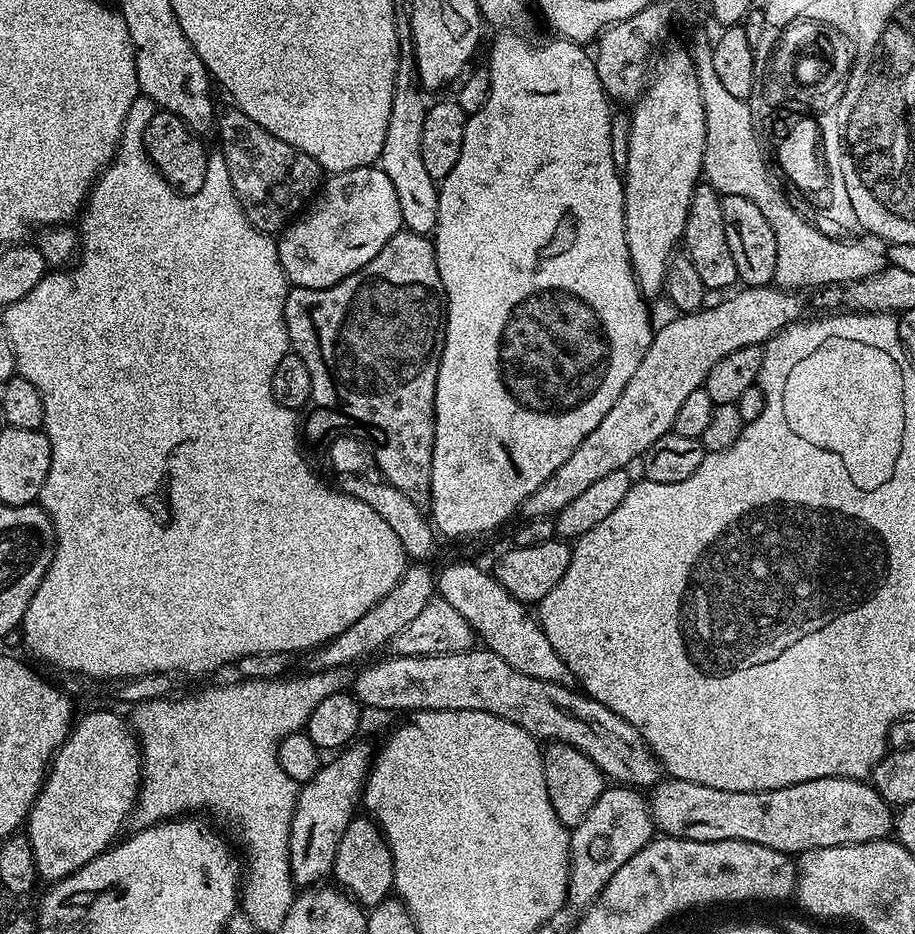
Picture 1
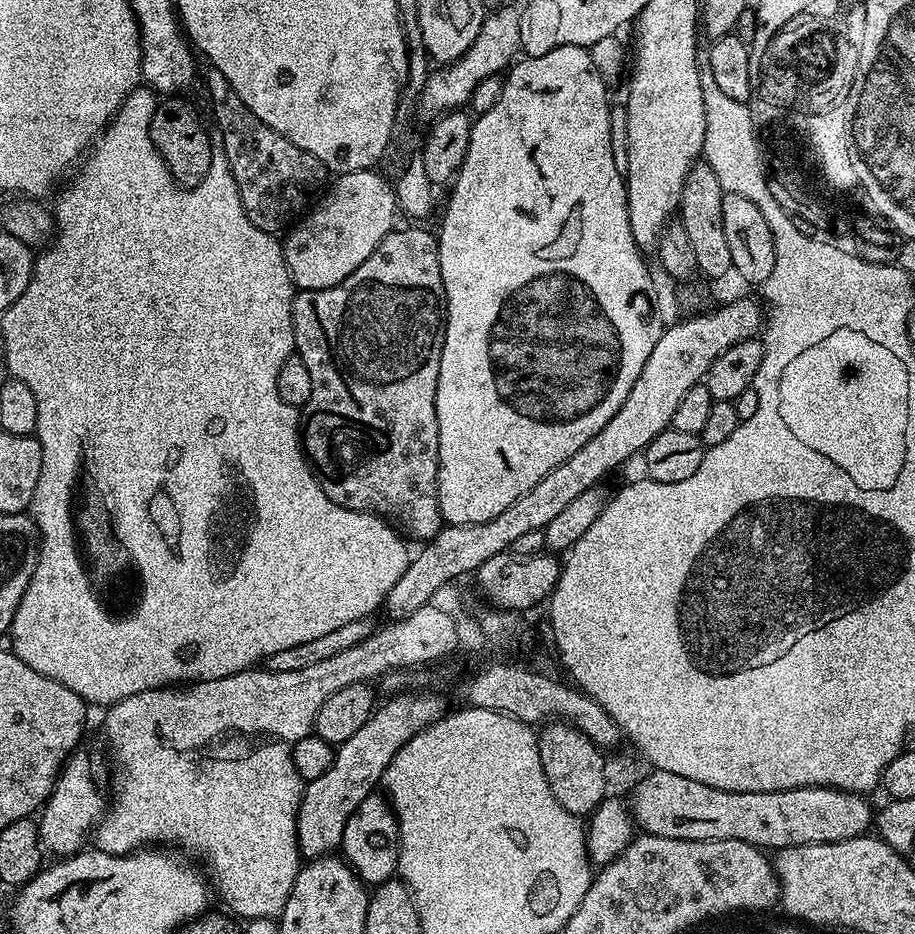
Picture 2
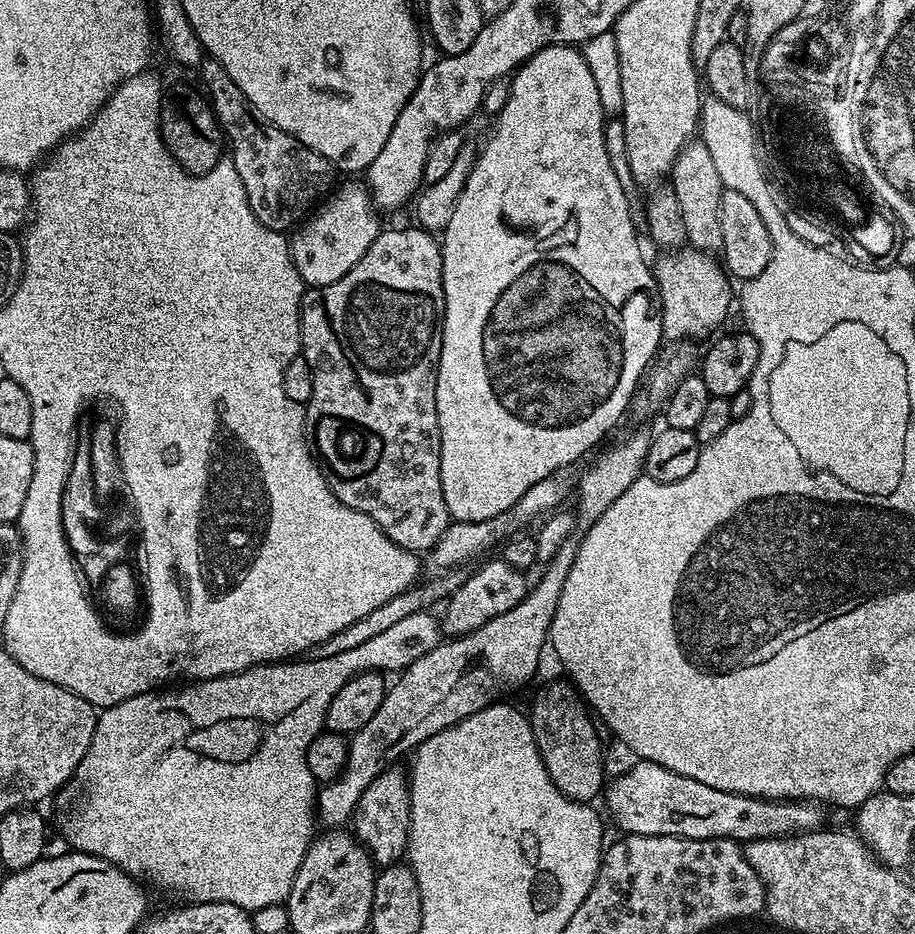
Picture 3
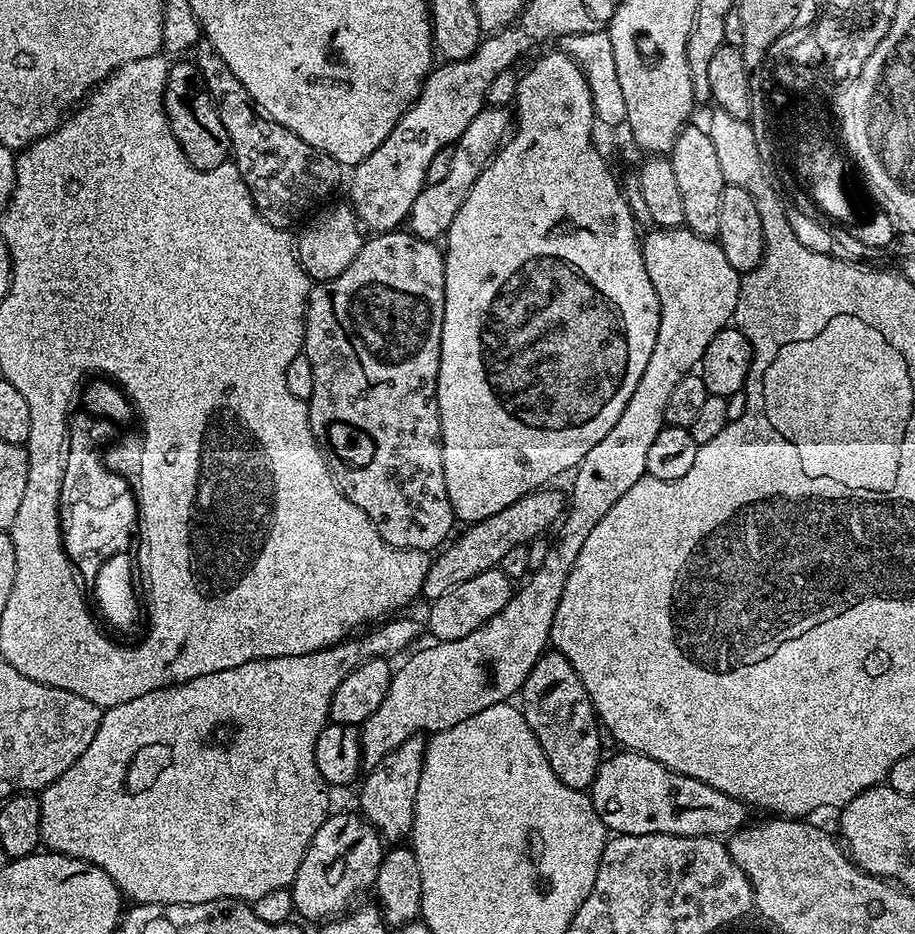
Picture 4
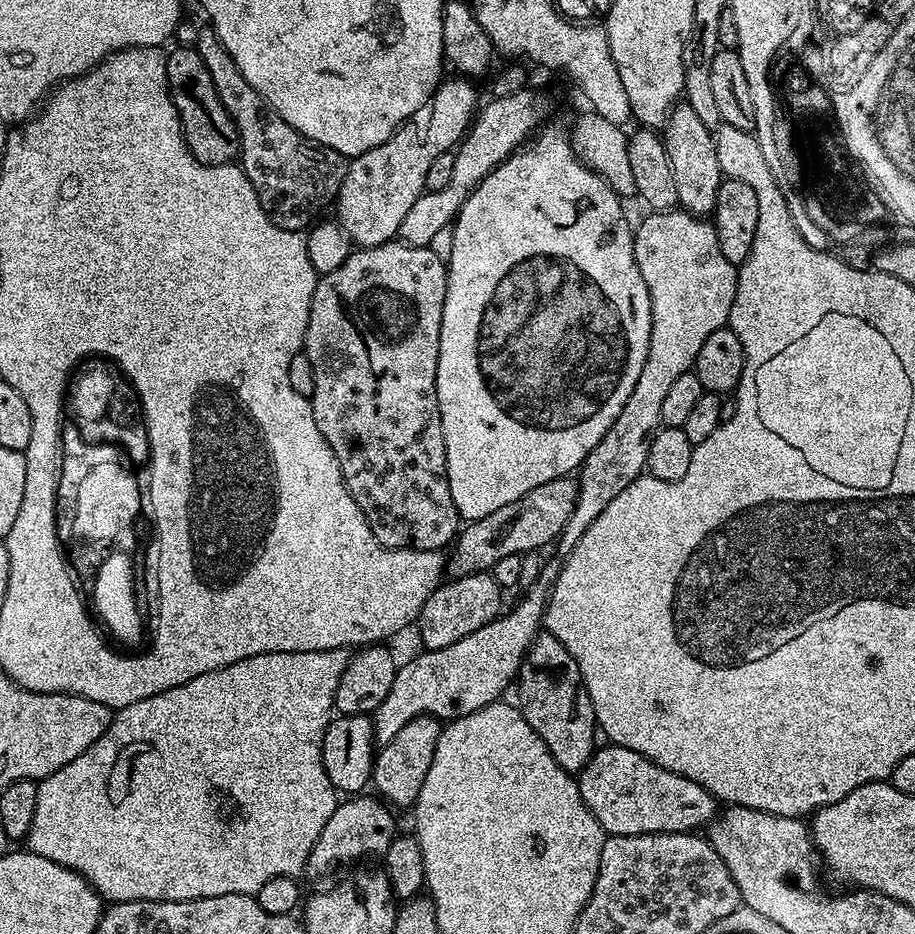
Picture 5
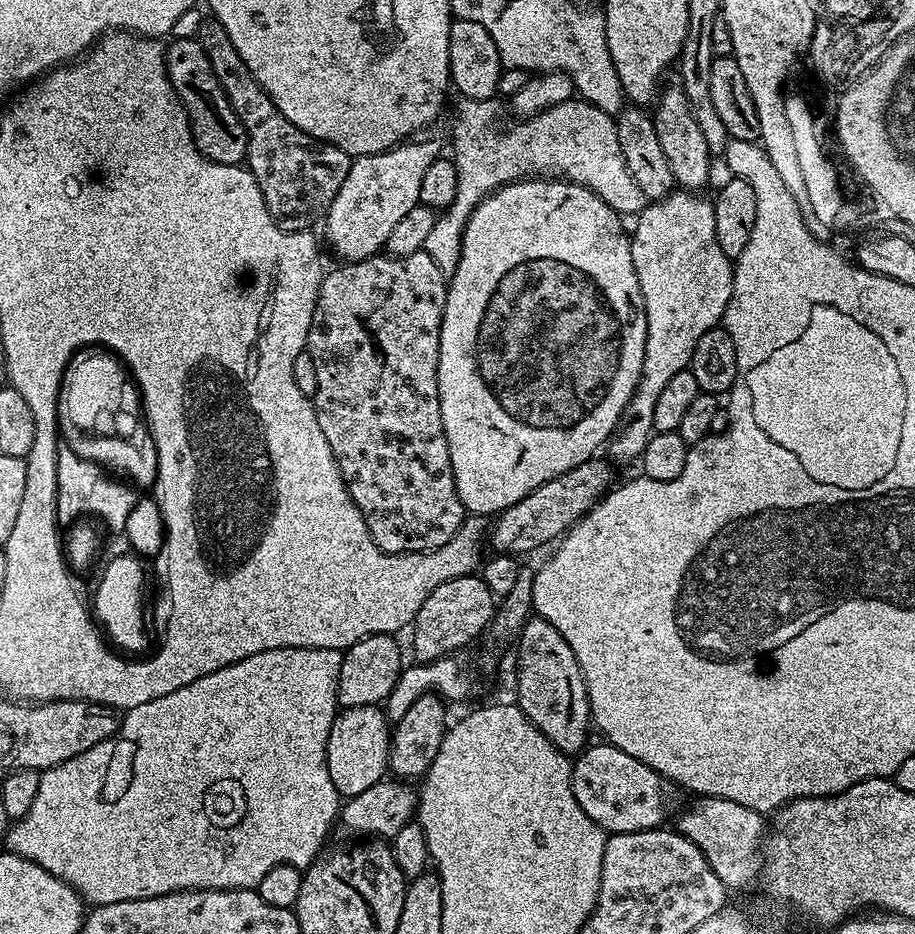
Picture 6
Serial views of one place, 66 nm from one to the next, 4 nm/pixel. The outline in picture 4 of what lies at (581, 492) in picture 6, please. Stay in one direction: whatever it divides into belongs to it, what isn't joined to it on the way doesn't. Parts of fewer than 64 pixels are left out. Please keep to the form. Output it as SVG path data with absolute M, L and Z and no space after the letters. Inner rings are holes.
M552 486L537 488L535 492L518 498L518 502L506 506L506 510L498 510L498 514L490 518L467 525L463 529L465 532L460 537L457 535L447 546L441 547L429 563L423 599L431 602L442 598L442 594L454 590L454 586L462 586L462 582L478 574L486 574L486 570L499 566L502 557L509 550L514 550L514 546L529 545L532 541L541 539L545 535L544 531L552 523L553 527L566 511L565 493L555 492L554 489Z

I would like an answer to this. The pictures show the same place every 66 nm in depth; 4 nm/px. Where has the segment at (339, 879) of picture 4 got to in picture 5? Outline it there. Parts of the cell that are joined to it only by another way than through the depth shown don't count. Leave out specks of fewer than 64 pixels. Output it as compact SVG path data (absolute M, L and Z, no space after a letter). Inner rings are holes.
M356 794L339 801L330 814L330 822L322 826L318 842L311 848L307 873L314 876L328 876L343 864L352 864L363 856L383 857L390 842L398 835L393 809L385 801L372 794Z

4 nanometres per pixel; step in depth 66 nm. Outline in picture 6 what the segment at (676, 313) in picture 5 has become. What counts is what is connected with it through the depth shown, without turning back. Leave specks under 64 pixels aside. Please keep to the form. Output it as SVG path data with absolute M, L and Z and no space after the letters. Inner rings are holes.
M673 190L660 200L653 200L644 211L635 217L636 229L631 229L634 270L638 274L638 286L642 290L646 310L646 350L638 386L620 416L619 425L610 441L610 449L624 460L639 461L646 450L647 442L654 433L654 406L662 389L670 383L674 374L685 371L692 363L694 346L706 334L706 330L717 327L724 319L724 311L732 293L733 261L718 246L714 234L714 203L704 194L692 190Z

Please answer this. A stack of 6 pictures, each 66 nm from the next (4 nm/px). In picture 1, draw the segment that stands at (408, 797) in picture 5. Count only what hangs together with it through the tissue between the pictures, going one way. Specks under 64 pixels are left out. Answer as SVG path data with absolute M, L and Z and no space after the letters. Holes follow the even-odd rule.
M364 814L352 817L350 826L346 826L346 834L342 834L342 842L338 842L338 854L334 858L331 875L336 876L335 883L365 909L371 910L376 904L389 899L394 888L394 858L375 820Z

